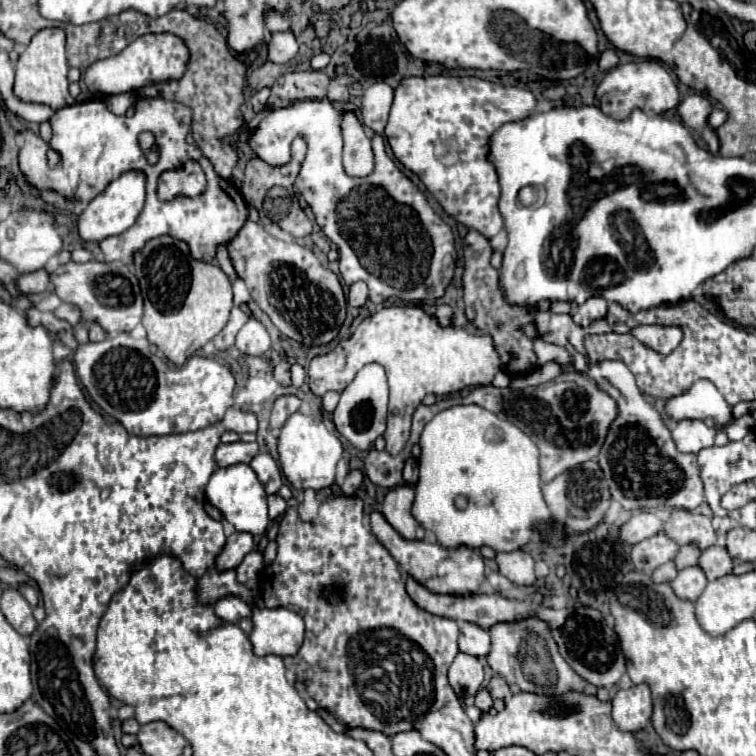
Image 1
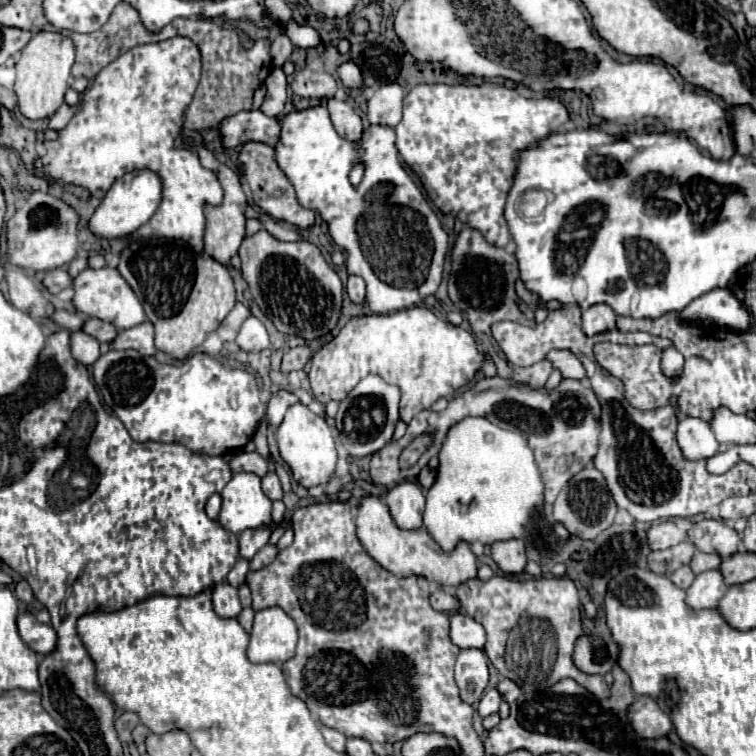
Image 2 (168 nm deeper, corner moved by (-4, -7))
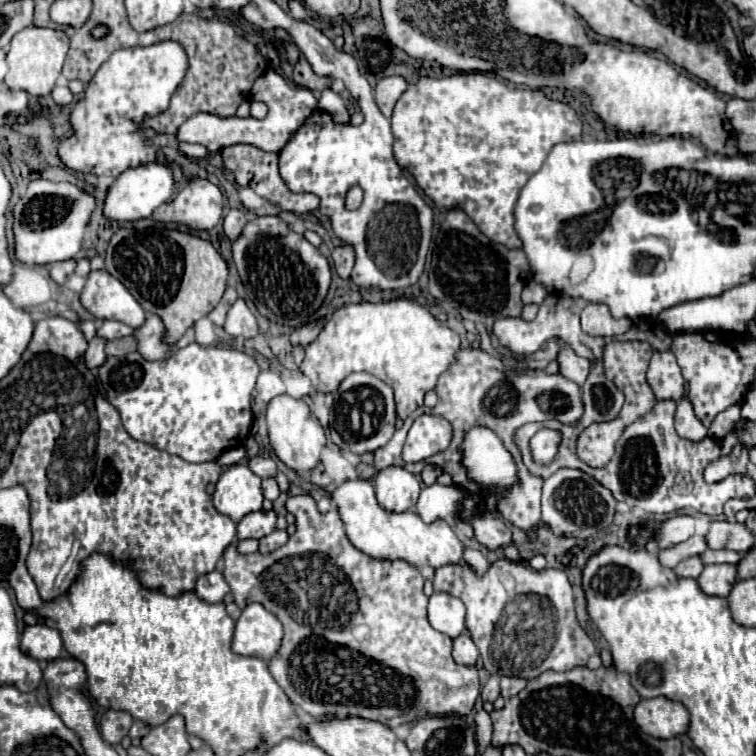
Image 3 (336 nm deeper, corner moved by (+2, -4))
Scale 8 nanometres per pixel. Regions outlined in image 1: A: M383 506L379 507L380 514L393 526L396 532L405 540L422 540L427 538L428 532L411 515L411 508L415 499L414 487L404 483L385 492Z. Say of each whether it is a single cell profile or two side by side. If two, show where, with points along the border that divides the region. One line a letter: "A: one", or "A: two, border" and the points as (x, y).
A: one

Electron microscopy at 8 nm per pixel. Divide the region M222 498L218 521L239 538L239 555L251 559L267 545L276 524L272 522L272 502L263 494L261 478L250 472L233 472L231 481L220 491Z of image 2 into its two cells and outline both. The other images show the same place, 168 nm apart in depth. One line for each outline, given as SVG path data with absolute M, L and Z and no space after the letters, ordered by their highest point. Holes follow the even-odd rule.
M233 472L231 481L220 491L222 498L218 521L239 536L246 529L256 529L272 522L272 502L263 494L261 478L250 472Z
M275 522L262 525L256 529L242 531L239 538L239 555L245 559L251 559L257 551L267 545L271 532L275 529Z

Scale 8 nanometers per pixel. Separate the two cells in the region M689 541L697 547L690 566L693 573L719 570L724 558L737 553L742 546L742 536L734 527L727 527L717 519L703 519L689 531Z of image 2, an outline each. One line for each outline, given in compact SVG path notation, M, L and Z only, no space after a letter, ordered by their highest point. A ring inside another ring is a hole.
M703 519L701 523L695 523L695 527L689 531L689 541L698 551L720 555L722 558L731 557L742 546L740 533L717 519Z
M698 551L695 552L695 556L693 557L693 560L691 560L690 566L693 573L699 574L704 571L719 570L720 564L723 560L724 558L720 557L720 555Z

